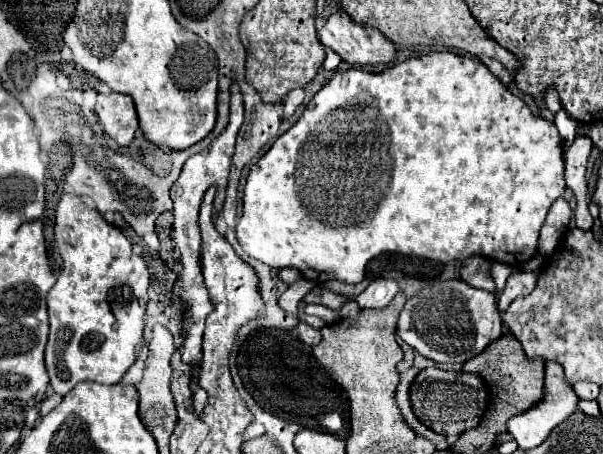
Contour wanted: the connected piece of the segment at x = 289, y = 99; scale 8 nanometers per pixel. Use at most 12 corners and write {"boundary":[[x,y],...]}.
{"boundary":[[303,88],[291,90],[283,100],[283,118],[291,118],[303,104]]}

